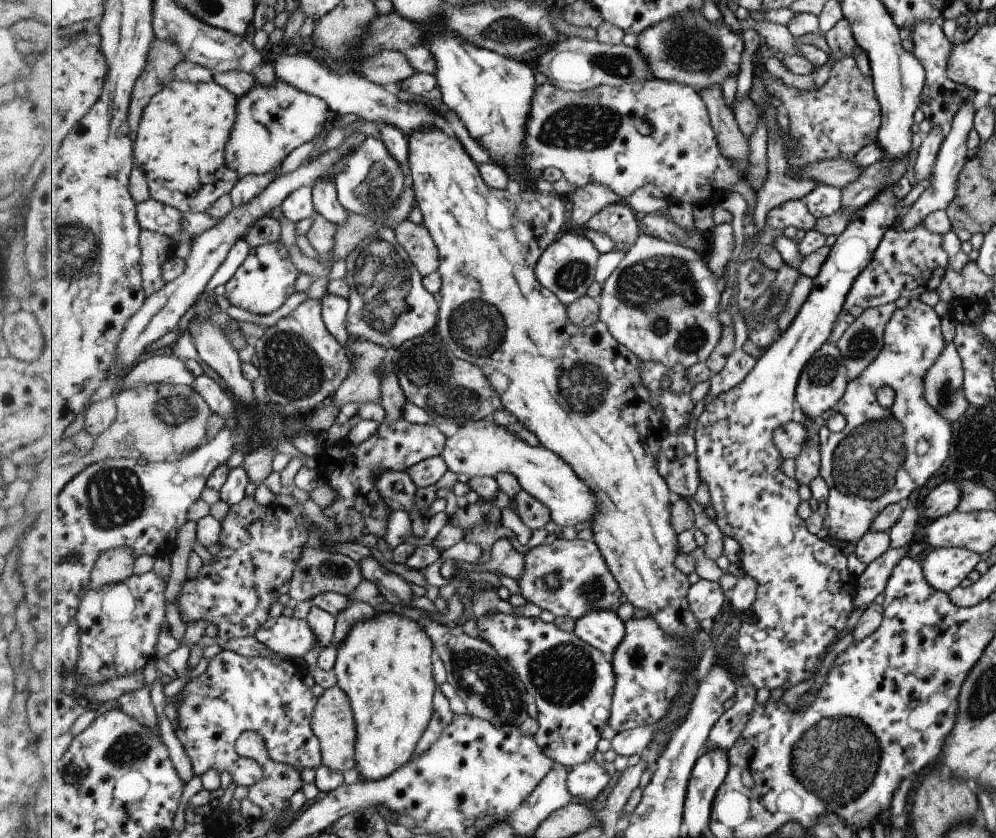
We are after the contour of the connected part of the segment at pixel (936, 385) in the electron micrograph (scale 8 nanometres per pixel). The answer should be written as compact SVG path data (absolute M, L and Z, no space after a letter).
M952 342L946 343L923 377L923 398L939 416L953 422L970 405L962 389L962 362Z

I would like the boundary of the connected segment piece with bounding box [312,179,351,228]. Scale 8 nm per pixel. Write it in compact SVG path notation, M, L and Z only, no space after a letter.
M328 179L317 182L312 189L314 208L317 214L327 218L338 228L343 227L350 220L351 210L347 209L338 198L338 191L333 181Z

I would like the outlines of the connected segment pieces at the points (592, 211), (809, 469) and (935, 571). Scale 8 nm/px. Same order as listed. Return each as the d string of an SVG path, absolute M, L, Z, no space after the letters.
M591 184L588 187L577 188L571 201L573 203L573 212L567 227L586 227L587 222L607 206L626 202L625 199L621 199L613 190L601 184Z
M799 413L796 419L809 430L809 440L805 444L805 448L801 450L801 454L794 458L795 473L794 479L800 482L800 484L807 484L812 482L813 479L819 474L819 452L817 452L817 446L813 444L815 442L815 430L811 428L809 424L809 416L804 416Z
M935 547L921 563L925 582L931 588L947 593L952 591L979 562L979 555L955 547Z

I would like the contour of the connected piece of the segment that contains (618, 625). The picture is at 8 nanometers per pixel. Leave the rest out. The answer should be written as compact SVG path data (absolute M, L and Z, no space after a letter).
M614 611L589 612L576 624L574 632L577 636L603 652L607 658L613 658L624 643L626 623Z

